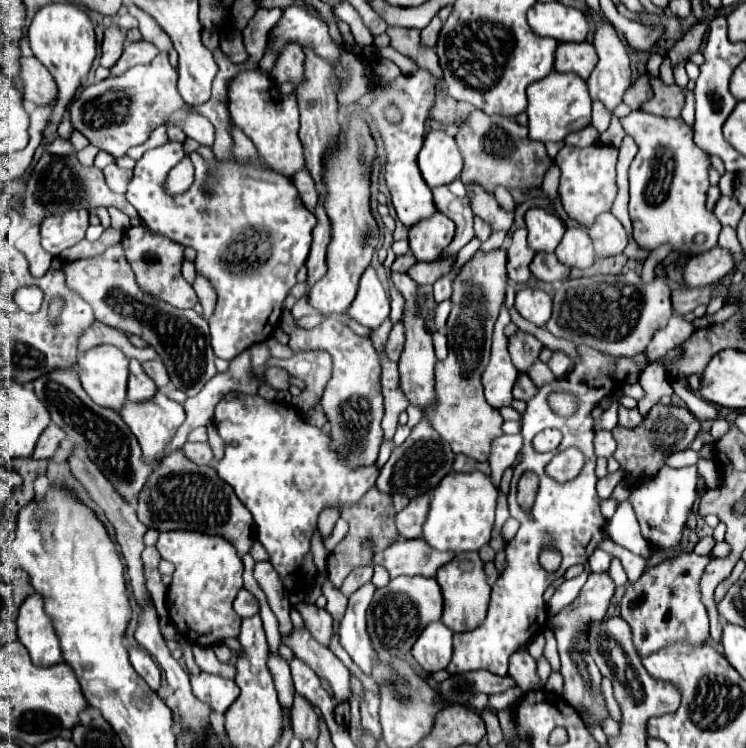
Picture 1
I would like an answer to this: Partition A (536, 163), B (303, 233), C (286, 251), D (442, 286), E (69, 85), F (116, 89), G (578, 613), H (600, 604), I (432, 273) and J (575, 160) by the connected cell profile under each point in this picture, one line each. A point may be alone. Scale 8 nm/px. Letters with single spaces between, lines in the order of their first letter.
A
B C
D
E
F
G H
I
J

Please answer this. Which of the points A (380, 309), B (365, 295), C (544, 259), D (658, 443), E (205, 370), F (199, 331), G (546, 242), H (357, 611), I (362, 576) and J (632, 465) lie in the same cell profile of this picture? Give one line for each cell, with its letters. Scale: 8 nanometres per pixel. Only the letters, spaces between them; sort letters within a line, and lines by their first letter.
A B
C
D J
E F
G
H
I

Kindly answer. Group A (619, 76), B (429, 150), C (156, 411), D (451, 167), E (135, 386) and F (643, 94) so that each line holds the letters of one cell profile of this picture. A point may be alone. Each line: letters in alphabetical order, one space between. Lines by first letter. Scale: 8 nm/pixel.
A
B D
C
E
F

